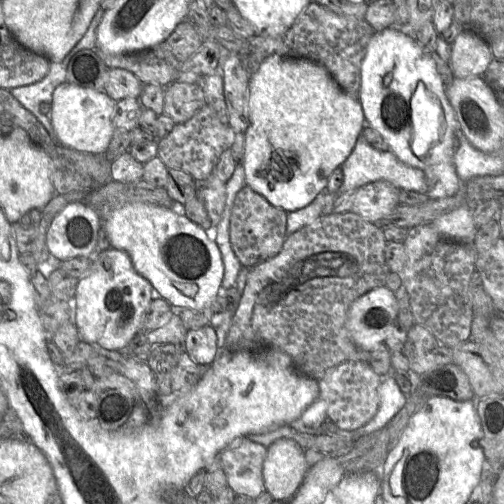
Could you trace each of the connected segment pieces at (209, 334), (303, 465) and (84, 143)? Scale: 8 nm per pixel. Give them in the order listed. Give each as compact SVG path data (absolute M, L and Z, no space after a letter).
M206 325L189 330L183 349L194 363L209 367L218 355L216 329L211 325Z
M278 439L269 447L263 464L263 480L265 492L268 492L274 501L289 501L301 486L309 467L305 459L305 450L292 439Z
M67 81L53 92L51 123L57 140L65 147L83 153L101 156L107 150L115 132L113 117L116 101L105 91L70 84Z

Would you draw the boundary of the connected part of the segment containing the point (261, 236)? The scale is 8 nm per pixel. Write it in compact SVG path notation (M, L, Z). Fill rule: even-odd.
M247 185L238 192L230 217L230 241L242 267L253 268L277 255L286 240L286 228L286 211L272 205Z

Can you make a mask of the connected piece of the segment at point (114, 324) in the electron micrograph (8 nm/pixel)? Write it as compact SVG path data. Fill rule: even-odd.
M110 247L94 254L91 271L78 280L75 292L74 324L81 339L93 347L122 350L140 333L147 309L155 297L154 288L136 271L128 253Z

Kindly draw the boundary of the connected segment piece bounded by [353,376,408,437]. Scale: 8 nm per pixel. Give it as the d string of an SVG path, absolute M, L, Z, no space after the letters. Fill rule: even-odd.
M392 376L383 377L379 387L379 399L379 408L375 416L365 425L353 431L356 433L356 437L368 435L385 427L408 402L408 398L399 389L395 379Z

